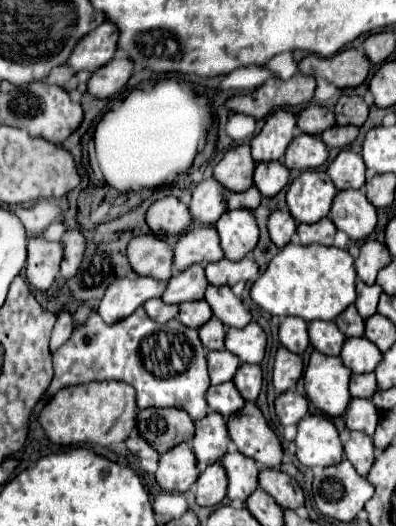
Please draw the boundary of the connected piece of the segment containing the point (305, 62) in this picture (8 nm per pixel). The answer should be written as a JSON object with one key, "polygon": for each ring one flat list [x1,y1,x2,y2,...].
{"polygon":[[346,49,336,53,334,57,318,57,308,55,300,63,300,73,322,77,330,83,334,83,338,89,352,89,366,81,370,71,370,61,366,53,358,49]]}

